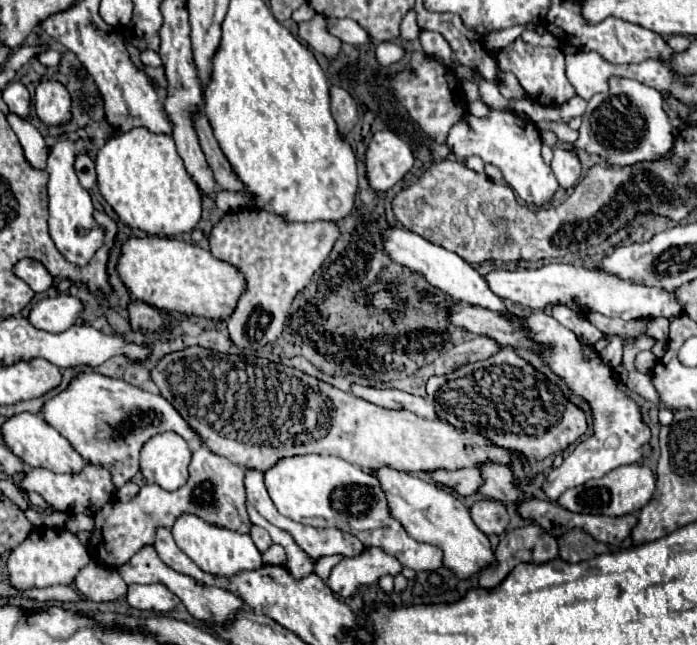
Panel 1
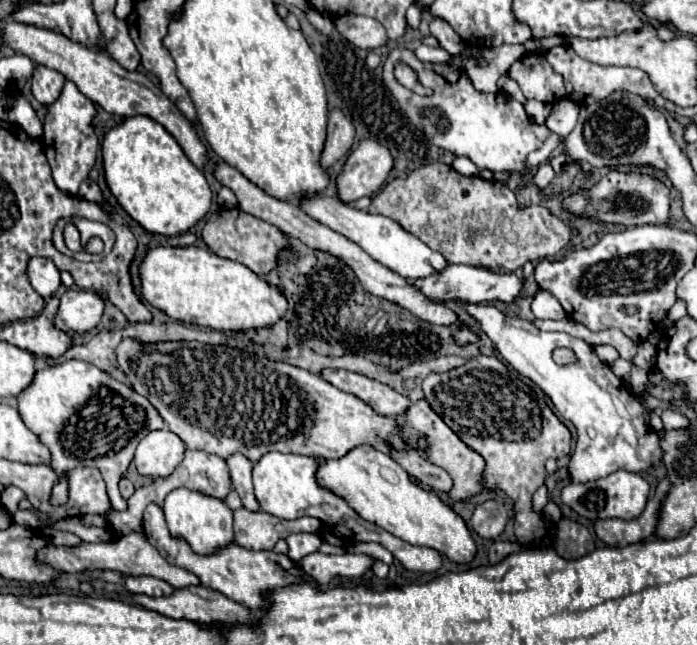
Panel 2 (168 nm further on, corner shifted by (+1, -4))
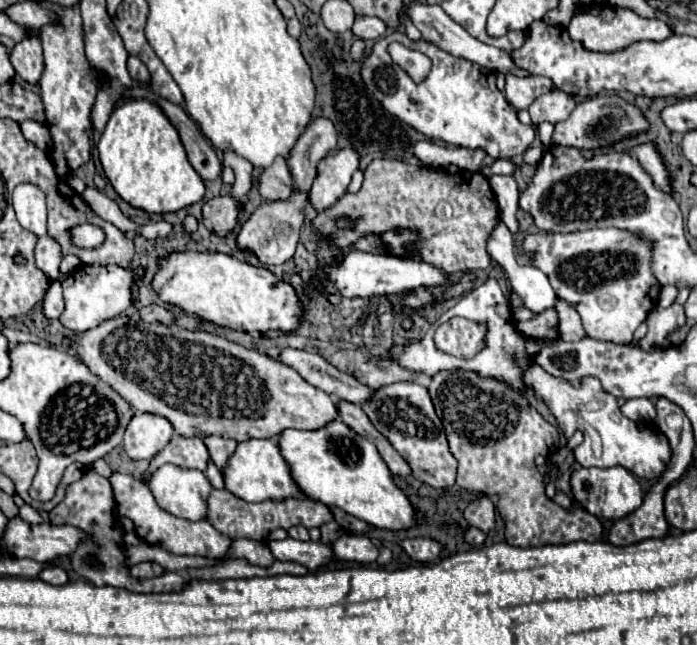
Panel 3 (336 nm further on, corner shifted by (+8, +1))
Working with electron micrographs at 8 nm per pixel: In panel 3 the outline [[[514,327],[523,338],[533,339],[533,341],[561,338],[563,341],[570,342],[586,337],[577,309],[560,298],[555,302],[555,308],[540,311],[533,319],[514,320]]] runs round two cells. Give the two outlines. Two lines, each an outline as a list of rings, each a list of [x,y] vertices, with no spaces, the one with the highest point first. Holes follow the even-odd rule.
[[[558,298],[558,301],[555,302],[555,309],[559,316],[559,335],[563,341],[570,342],[586,337],[579,313],[573,305],[570,305],[565,299]]]
[[[555,308],[545,309],[536,313],[533,319],[527,321],[514,320],[514,327],[517,333],[525,339],[533,339],[533,341],[549,341],[560,338],[559,316]]]

